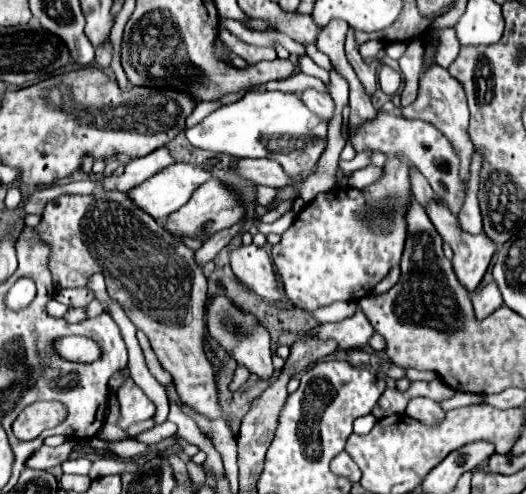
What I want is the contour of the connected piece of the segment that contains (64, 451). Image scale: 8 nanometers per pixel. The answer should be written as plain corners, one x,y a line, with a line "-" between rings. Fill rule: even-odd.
67,440
65,444
61,444
57,448
49,448
49,446
43,444
41,448
37,448
31,454
31,458
27,458
25,466
35,468
35,470
51,470
51,468
63,464
69,458
73,448
75,448
75,442
71,442
71,440

